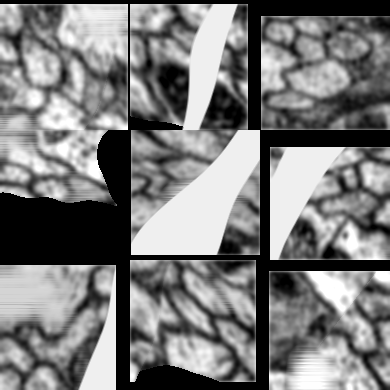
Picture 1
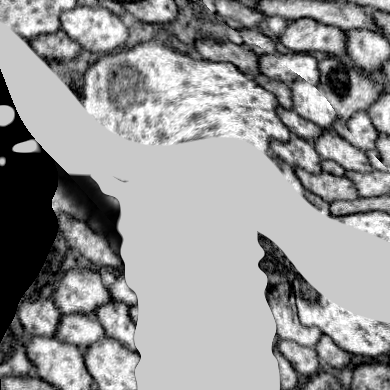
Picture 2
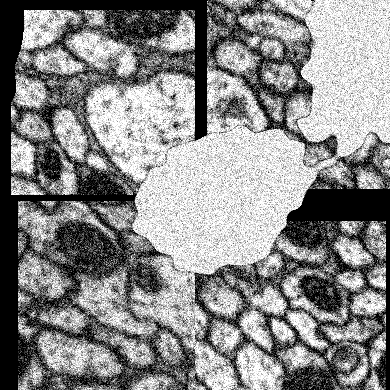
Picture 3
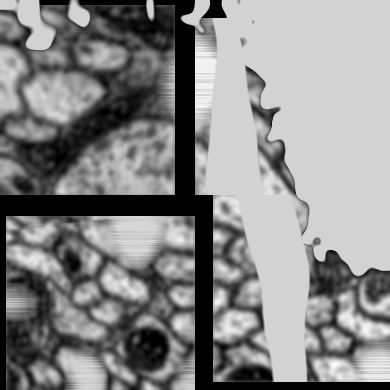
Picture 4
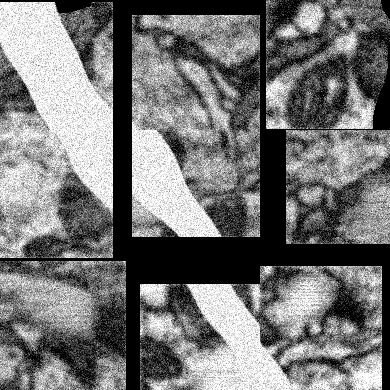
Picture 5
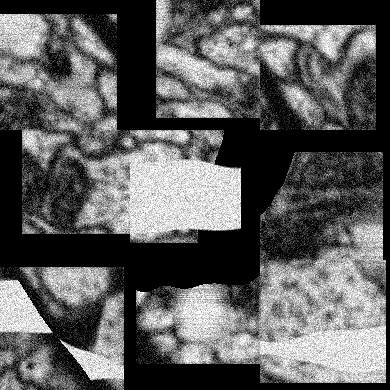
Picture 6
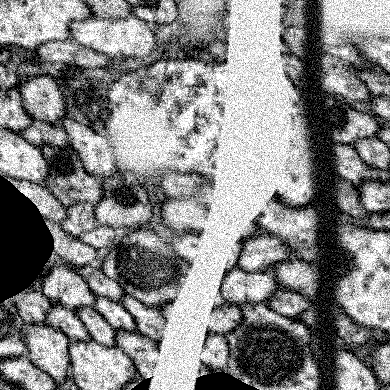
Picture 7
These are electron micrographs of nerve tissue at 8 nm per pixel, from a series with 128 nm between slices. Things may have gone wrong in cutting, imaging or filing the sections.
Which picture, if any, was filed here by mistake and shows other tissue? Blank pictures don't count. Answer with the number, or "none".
5

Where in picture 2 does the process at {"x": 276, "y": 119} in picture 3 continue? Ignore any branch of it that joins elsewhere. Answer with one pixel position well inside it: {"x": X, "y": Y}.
{"x": 277, "y": 88}

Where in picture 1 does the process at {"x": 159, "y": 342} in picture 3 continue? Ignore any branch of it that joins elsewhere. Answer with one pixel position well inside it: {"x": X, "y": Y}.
{"x": 90, "y": 191}

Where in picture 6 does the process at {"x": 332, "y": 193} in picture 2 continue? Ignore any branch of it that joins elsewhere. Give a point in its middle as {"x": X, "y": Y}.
{"x": 97, "y": 131}

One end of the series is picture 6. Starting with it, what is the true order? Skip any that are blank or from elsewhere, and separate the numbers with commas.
6, 4, 1, 7, 2, 3

